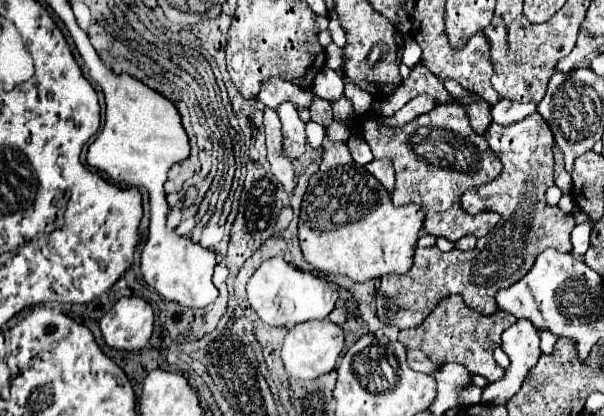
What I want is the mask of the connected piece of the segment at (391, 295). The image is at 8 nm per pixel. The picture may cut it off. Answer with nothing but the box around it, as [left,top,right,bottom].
[376,113,576,329]

